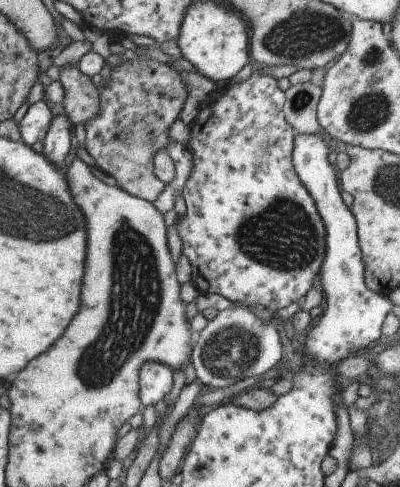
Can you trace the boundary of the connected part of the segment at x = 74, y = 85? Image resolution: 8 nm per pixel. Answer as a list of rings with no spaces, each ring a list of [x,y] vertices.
[[[77,64],[73,67],[63,67],[59,71],[58,81],[64,93],[60,103],[61,109],[70,121],[72,129],[76,125],[85,125],[98,114],[99,87],[93,85],[89,76],[79,72]]]

